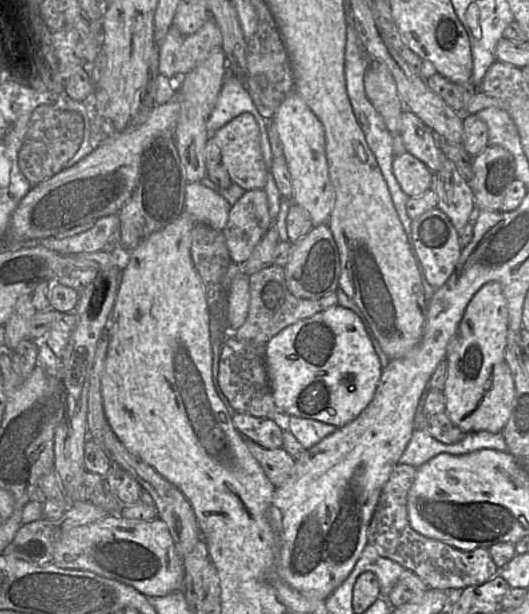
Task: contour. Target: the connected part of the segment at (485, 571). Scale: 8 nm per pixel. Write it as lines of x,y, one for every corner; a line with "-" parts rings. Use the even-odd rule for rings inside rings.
398,463
382,488
379,502
375,509
368,531
368,544
375,547
377,553
388,558
405,569
419,576
430,589
459,591
466,587
483,584
498,575
499,567
494,563
488,548
477,548
471,551
459,550
446,542
423,536
410,525
407,512
407,497
414,483
418,468

